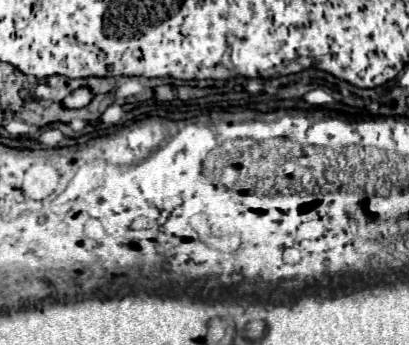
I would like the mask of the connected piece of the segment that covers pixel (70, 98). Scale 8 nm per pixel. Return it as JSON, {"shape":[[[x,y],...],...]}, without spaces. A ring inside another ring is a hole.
{"shape":[[[78,88],[64,98],[62,106],[64,108],[84,108],[90,100],[92,100],[92,92],[88,88]]]}

